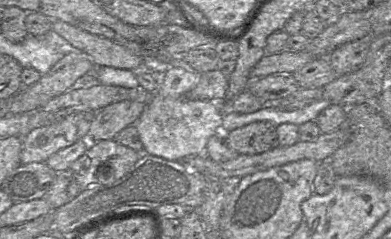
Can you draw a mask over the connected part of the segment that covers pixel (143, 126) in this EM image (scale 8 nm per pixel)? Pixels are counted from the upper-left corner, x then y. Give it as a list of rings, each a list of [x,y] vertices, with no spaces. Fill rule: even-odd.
[[[170,66],[168,71],[164,75],[161,75],[160,87],[154,93],[152,100],[149,102],[149,104],[146,105],[145,110],[142,112],[140,118],[135,124],[138,130],[140,139],[142,141],[144,153],[157,156],[157,157],[161,157],[161,158],[164,158],[170,161],[180,161],[186,156],[197,156],[197,155],[203,155],[205,153],[205,149],[207,147],[207,143],[210,137],[218,134],[222,130],[224,114],[221,111],[221,104],[217,102],[209,101],[209,100],[190,100],[186,98],[186,93],[189,92],[191,89],[193,89],[199,83],[200,78],[201,78],[201,74],[195,72],[194,70],[186,70],[182,67],[176,67],[176,66]]]

